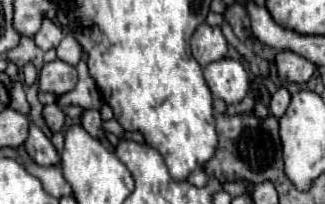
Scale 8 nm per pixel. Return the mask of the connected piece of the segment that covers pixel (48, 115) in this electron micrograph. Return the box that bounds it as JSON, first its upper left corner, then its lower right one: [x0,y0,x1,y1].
[44,103,66,133]

